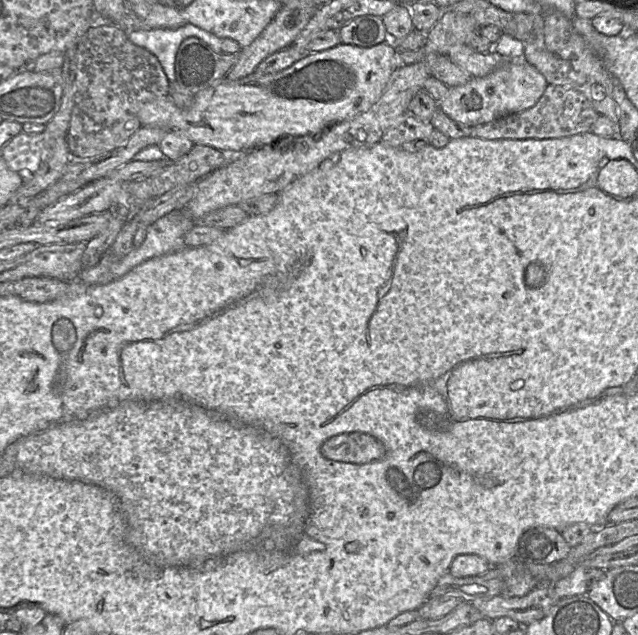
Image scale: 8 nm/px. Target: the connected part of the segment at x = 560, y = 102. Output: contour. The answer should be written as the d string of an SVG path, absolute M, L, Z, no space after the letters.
M548 84L543 95L533 107L474 126L470 137L486 140L567 137L591 131L599 116L592 103L581 92L561 85Z

